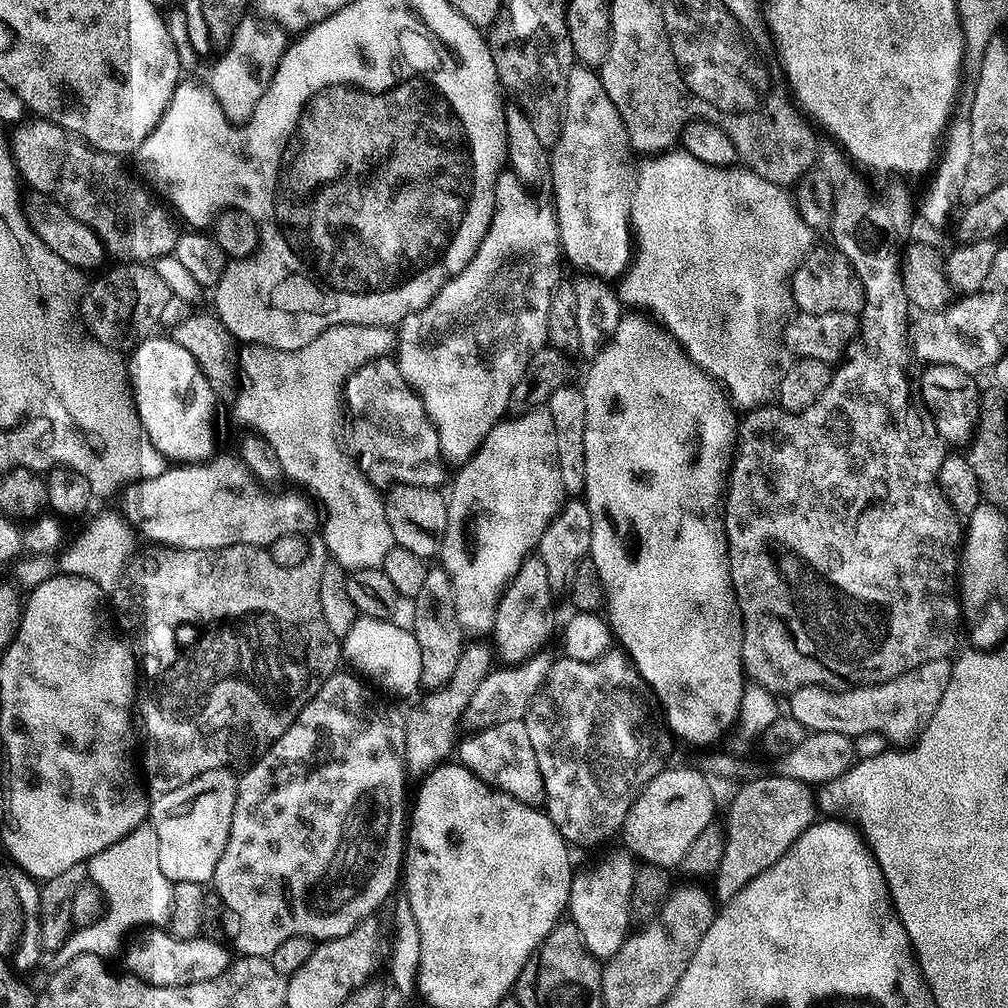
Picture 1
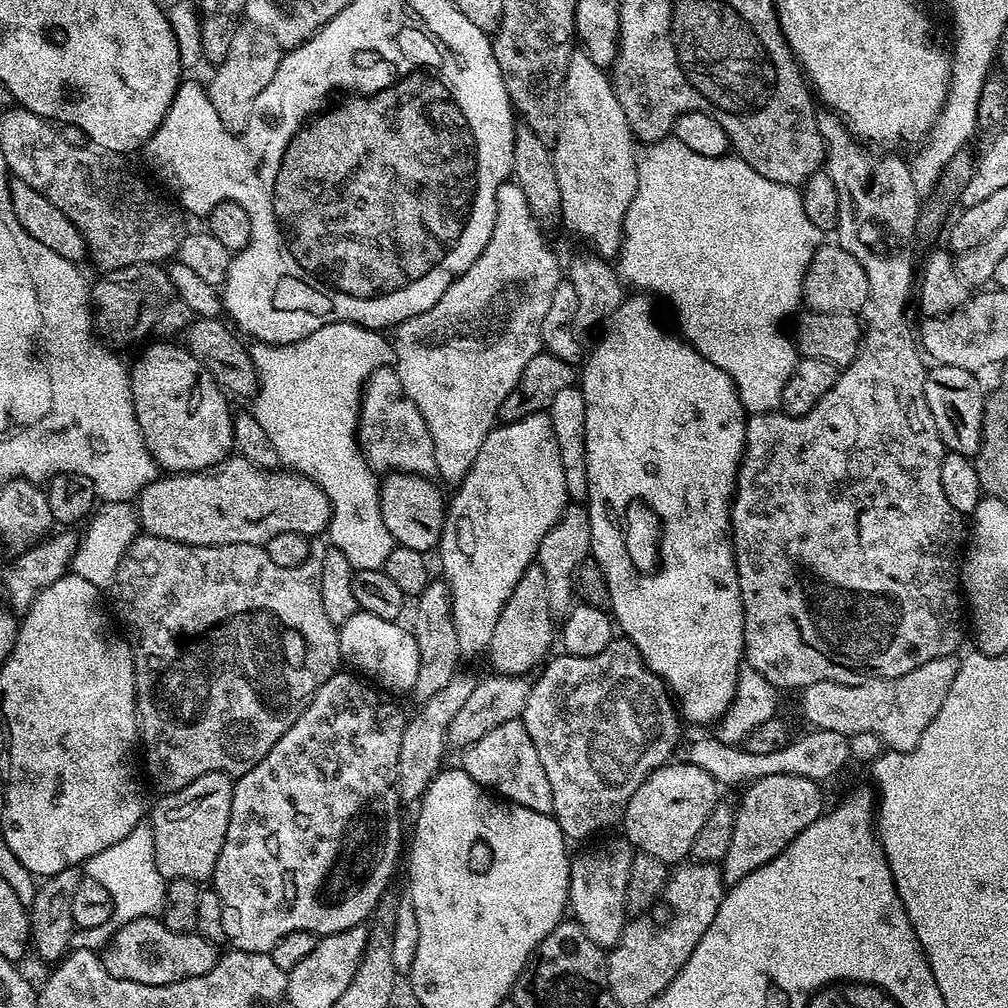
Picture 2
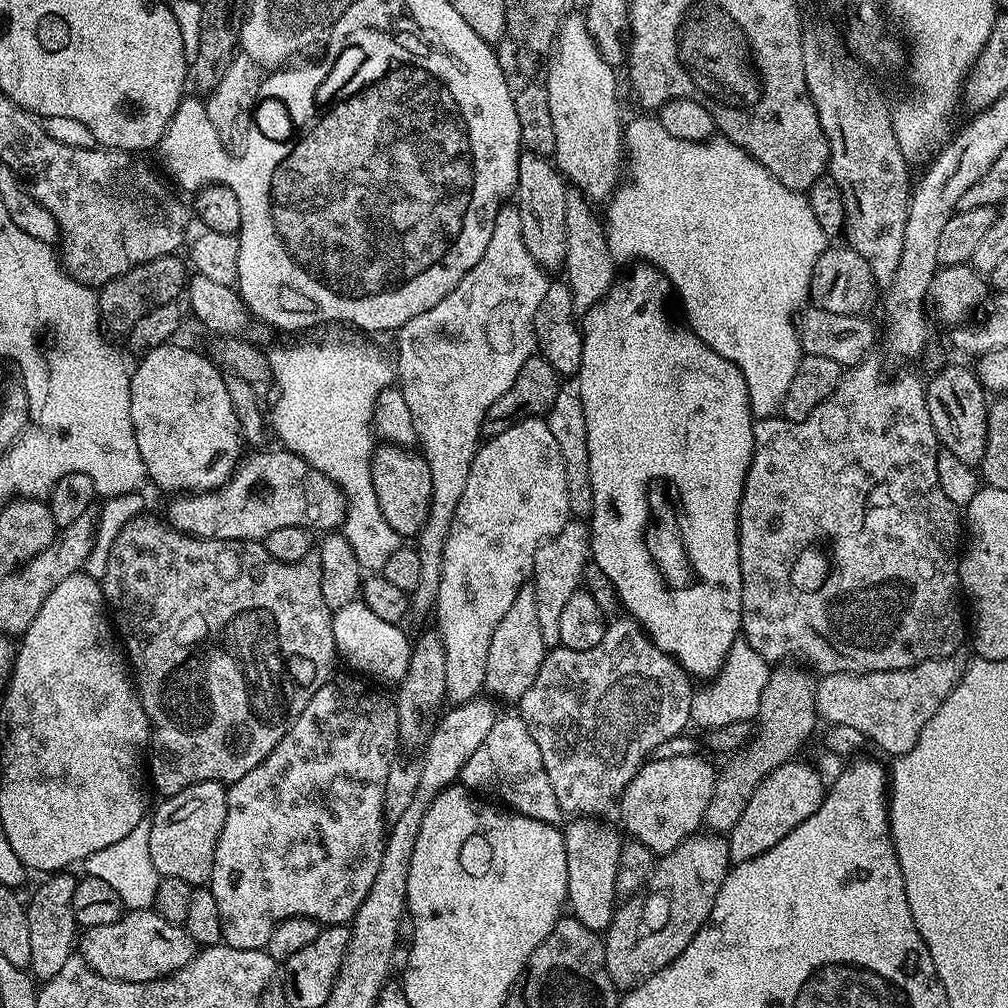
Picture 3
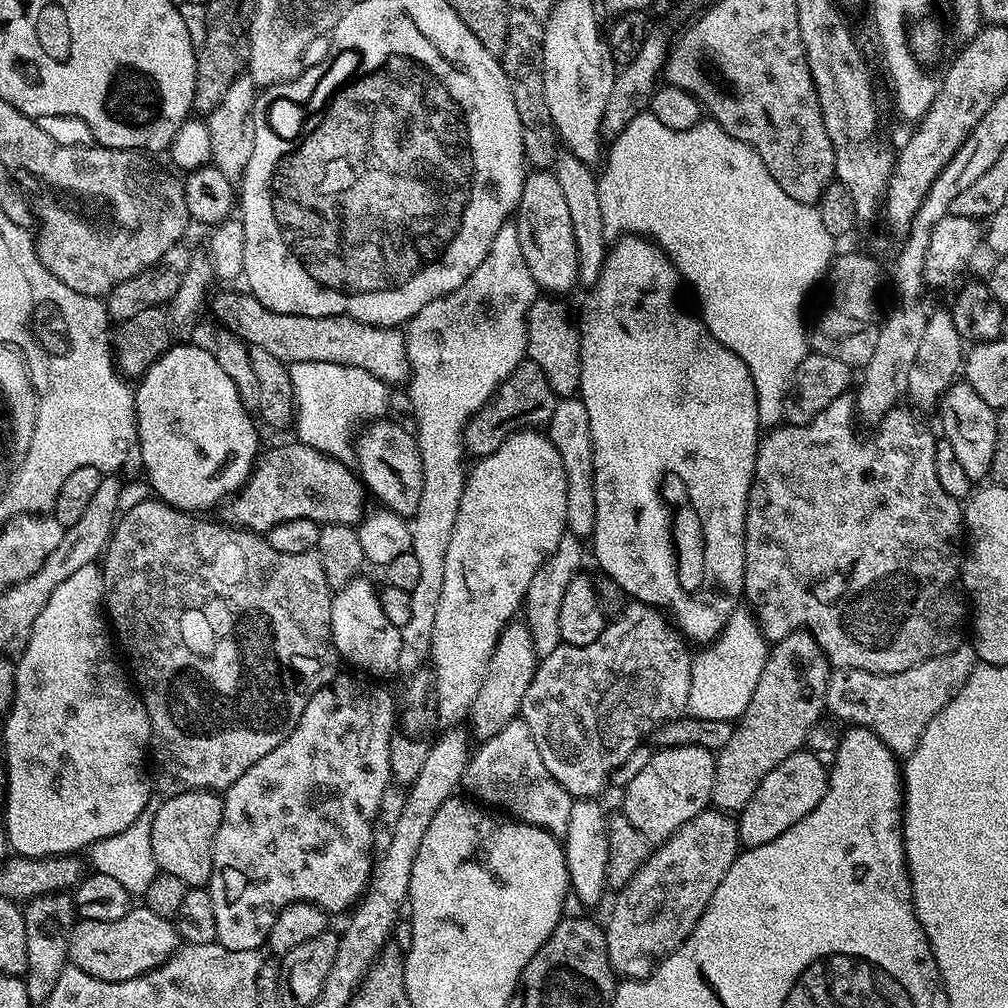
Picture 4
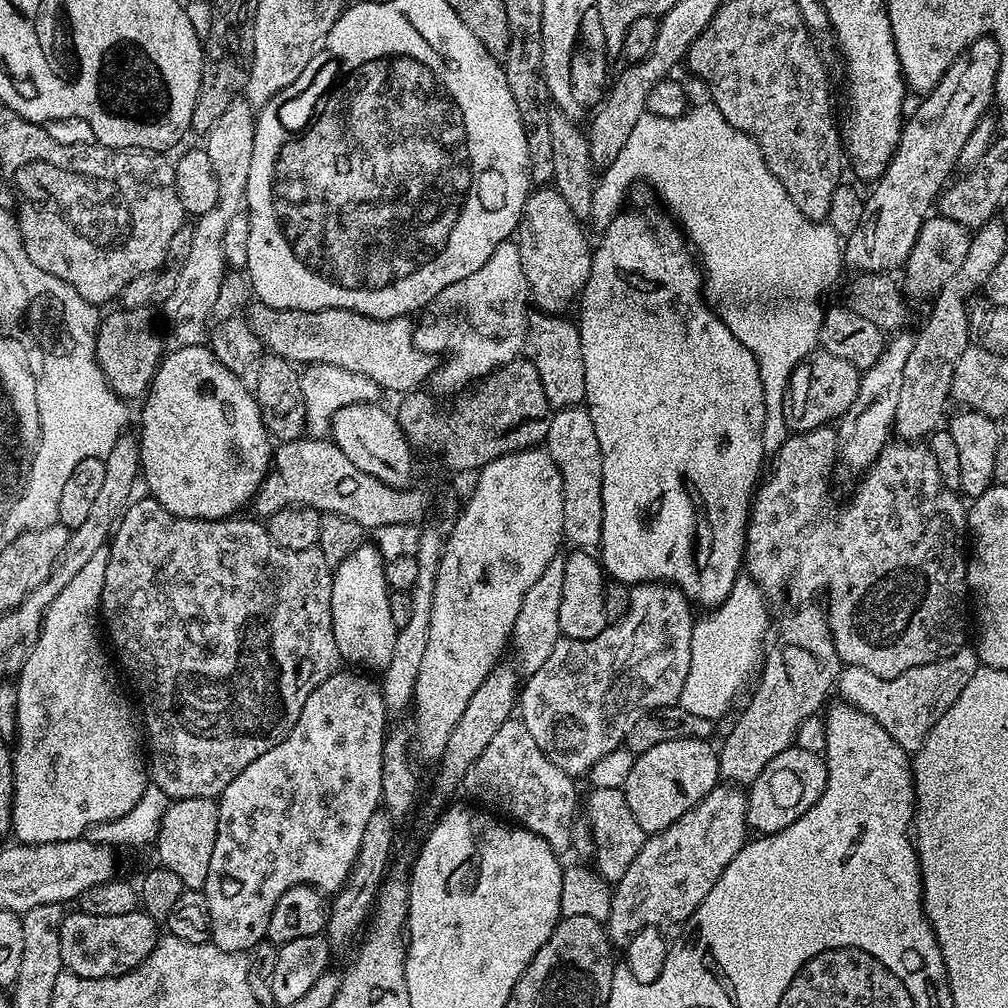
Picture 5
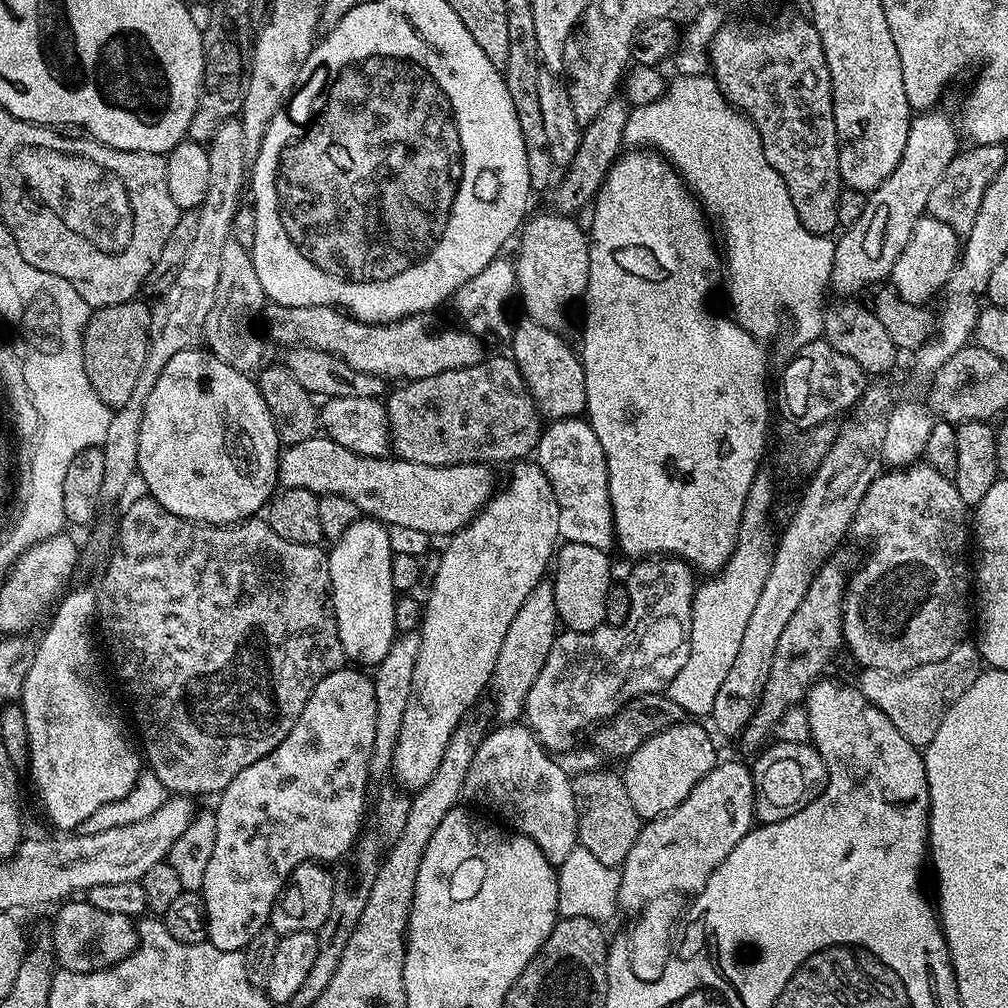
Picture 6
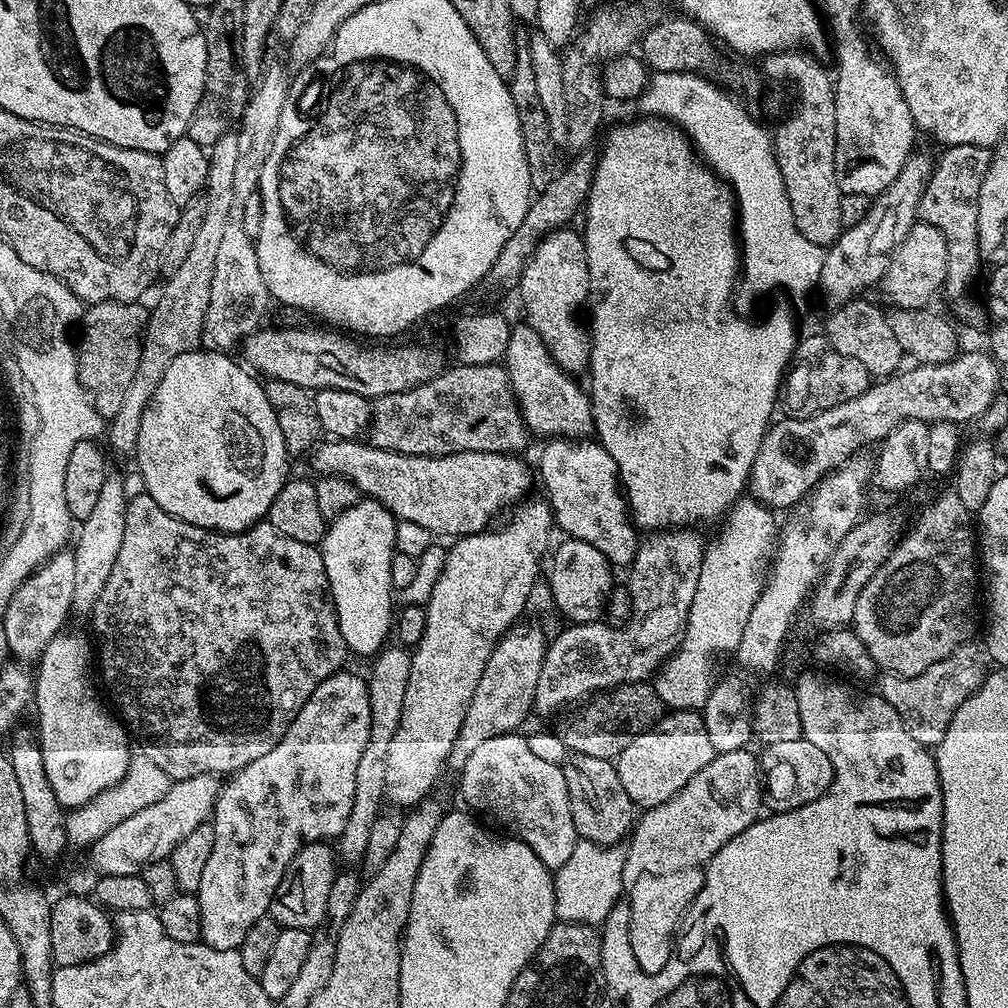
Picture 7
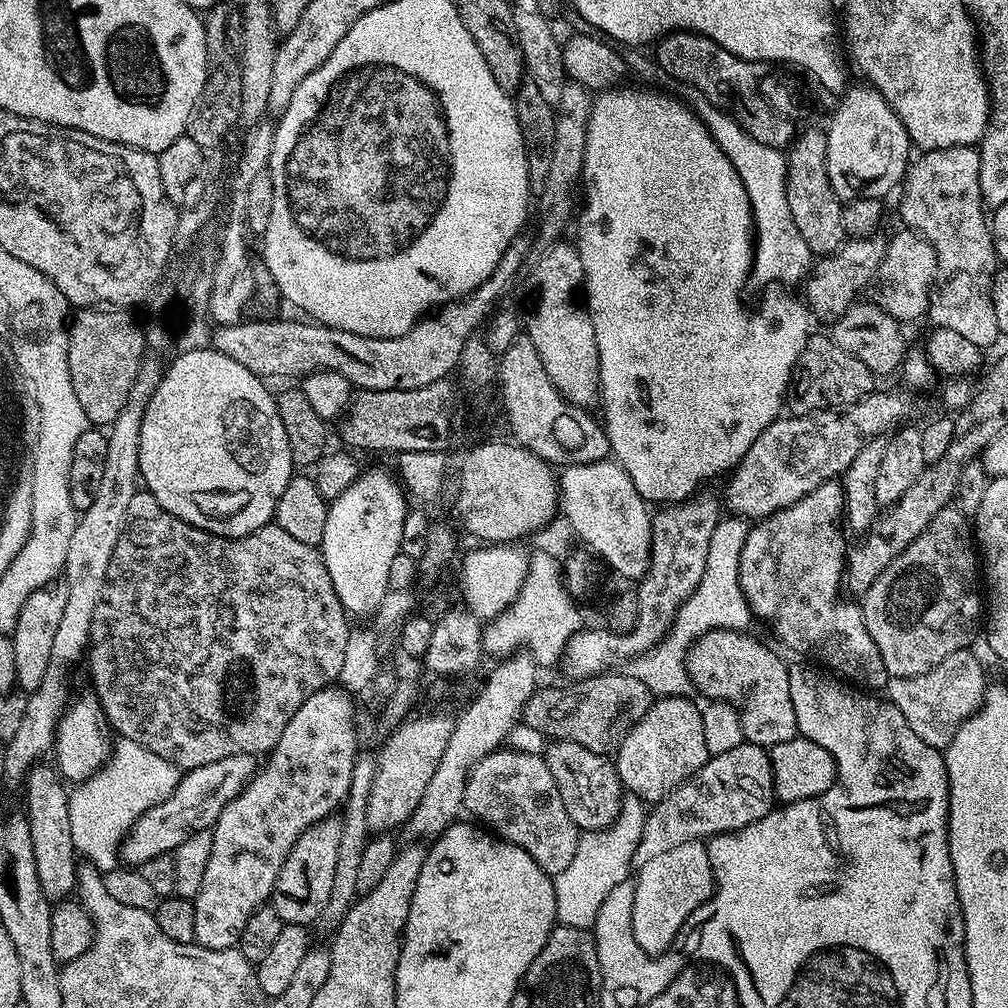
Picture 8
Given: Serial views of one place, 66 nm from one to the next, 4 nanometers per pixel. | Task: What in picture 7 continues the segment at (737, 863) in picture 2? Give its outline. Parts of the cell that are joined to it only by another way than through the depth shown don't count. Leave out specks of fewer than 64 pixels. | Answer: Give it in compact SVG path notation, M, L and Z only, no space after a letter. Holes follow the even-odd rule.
M803 738L794 742L774 742L767 745L763 751L764 753L759 753L758 763L762 773L762 784L766 789L766 804L767 807L769 804L769 809L772 812L789 812L795 808L806 806L818 799L822 793L828 791L828 787L832 785L832 763L830 758L818 746L814 746L814 742Z

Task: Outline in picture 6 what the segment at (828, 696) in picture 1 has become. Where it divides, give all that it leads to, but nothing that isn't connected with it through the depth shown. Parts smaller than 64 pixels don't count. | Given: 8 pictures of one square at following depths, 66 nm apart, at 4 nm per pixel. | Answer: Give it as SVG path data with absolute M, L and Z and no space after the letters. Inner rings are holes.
M975 643L959 644L946 658L938 662L930 662L926 666L918 666L912 672L893 674L879 672L877 668L864 668L861 671L858 687L860 693L866 697L894 726L898 726L898 734L910 741L915 748L927 748L928 743L938 734L938 726L942 726L942 718L948 713L948 707L970 686L974 686L974 678L982 670L980 652Z

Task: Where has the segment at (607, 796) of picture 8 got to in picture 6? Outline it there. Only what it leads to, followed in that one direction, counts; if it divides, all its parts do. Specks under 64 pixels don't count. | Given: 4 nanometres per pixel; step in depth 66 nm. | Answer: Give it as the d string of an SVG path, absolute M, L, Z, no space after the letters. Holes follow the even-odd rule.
M597 770L571 777L578 818L579 847L590 850L598 862L605 866L619 869L623 865L626 854L630 854L634 842L638 842L638 834L642 821L638 810L630 802L630 794L626 794L623 775Z

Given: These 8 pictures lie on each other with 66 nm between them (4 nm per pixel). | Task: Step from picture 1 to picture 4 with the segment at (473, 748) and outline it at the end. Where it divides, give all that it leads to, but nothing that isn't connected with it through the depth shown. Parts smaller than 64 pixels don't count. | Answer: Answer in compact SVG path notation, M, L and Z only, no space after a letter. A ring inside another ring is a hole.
M524 719L511 720L494 738L483 741L479 747L469 755L463 791L481 805L503 810L509 817L563 838L570 826L570 806L574 798L557 782L554 774L546 770L546 762L542 762L542 754L538 754L538 746L534 746L534 734L530 734L530 726L526 726Z

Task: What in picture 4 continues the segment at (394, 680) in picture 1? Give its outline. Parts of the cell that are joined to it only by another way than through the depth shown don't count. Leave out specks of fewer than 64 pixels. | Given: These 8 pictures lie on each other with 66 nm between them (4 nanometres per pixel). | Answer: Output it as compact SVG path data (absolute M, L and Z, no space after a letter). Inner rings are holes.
M357 578L350 581L344 589L337 591L332 598L332 605L330 606L330 626L332 627L332 641L334 642L334 646L336 647L337 657L341 661L344 660L348 664L353 664L356 668L361 668L364 673L372 678L380 678L376 676L392 676L397 675L400 672L400 667L398 666L398 653L402 648L402 638L400 637L400 630L394 626L394 622L390 622L386 619L386 614L382 611L382 606L380 605L380 593L378 591L377 585L372 585L370 581L364 580L365 578Z

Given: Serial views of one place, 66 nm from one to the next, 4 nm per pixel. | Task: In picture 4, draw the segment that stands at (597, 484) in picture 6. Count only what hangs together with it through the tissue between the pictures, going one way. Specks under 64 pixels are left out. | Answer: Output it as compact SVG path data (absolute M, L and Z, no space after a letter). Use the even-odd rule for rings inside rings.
M564 398L557 403L552 421L546 425L546 435L549 440L554 442L554 446L558 450L558 454L562 454L562 466L566 470L566 522L568 523L568 532L571 535L581 538L591 537L594 530L594 466L592 465L592 439L590 438L590 417L586 415L586 406L580 401L579 398Z

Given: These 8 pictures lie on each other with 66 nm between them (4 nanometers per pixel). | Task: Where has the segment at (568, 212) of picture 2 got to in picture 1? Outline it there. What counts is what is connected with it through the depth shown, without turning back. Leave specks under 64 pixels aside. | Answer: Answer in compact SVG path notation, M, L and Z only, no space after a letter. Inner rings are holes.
M573 66L568 75L568 86L566 92L566 102L564 103L564 121L562 122L562 130L558 142L550 152L550 185L552 184L552 192L556 195L556 204L554 203L554 211L556 213L556 221L560 227L560 246L562 256L565 261L568 260L576 268L581 268L581 273L587 274L592 278L612 278L608 276L623 277L627 272L630 259L634 254L634 233L632 230L632 199L636 193L636 178L638 175L637 165L632 165L632 156L634 157L634 149L628 142L626 134L626 126L622 122L622 118L618 114L618 110L614 106L614 102L610 102L610 94L606 94L606 86L602 86L599 71L586 68L583 66Z

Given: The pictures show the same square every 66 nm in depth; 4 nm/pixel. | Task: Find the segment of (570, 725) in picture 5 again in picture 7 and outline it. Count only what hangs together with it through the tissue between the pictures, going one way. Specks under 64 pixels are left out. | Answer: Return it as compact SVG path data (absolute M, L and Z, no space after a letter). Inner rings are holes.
M691 527L687 528L670 528L667 530L656 530L648 536L639 541L636 549L636 557L633 558L630 567L627 569L628 580L626 580L626 587L630 590L630 598L632 599L632 617L628 619L626 624L613 626L607 622L597 622L594 624L574 624L569 623L568 628L564 628L556 637L551 637L548 649L544 655L542 662L542 674L538 674L538 690L536 691L536 702L534 705L537 713L548 716L551 712L556 712L559 708L564 708L567 704L579 705L581 702L587 701L589 698L611 689L622 686L623 684L639 684L647 681L649 678L655 677L661 669L662 665L676 651L680 646L680 639L684 636L686 630L686 622L690 614L690 602L694 602L694 590L698 590L698 578L702 574L703 558L706 547L706 540L699 536L699 531L693 530Z

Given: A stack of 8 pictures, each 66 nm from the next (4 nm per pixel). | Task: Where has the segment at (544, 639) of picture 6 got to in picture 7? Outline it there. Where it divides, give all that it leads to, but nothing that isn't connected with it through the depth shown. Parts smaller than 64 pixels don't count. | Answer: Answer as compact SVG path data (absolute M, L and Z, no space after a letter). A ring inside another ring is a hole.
M525 622L517 623L515 626L509 628L508 631L500 637L499 642L496 643L496 648L492 651L490 658L486 662L486 670L482 670L482 678L478 678L478 686L474 690L474 698L470 698L470 706L466 710L466 718L458 730L458 738L454 742L452 753L448 756L448 764L451 765L451 767L454 766L453 769L459 770L464 768L466 766L466 758L470 758L470 754L474 754L476 747L484 745L490 738L498 738L507 732L516 732L517 729L519 729L519 724L522 723L528 715L533 715L534 705L536 702L536 691L538 690L538 674L542 674L542 662L544 661L544 655L548 649L549 641L546 639L546 636L544 640L544 632L542 629L535 628L532 624L524 623Z

